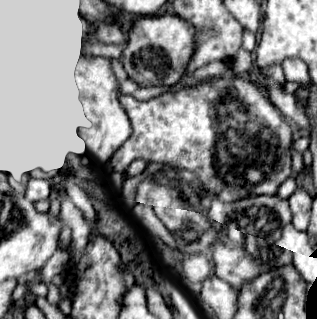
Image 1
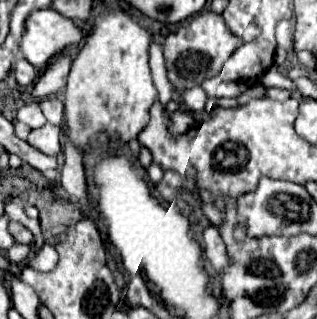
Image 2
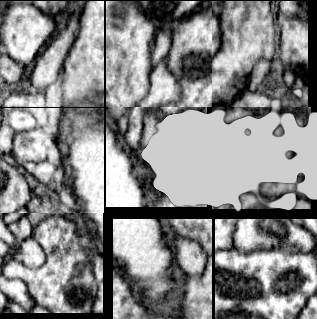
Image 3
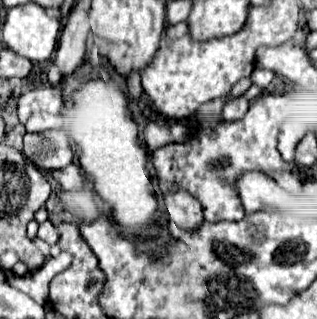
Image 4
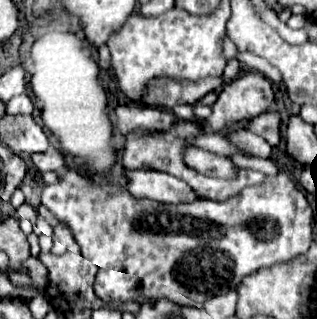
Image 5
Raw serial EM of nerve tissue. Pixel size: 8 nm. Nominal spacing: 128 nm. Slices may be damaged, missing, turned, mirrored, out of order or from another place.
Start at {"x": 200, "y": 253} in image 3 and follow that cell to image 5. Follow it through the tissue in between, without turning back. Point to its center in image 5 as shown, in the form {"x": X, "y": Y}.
{"x": 145, "y": 183}

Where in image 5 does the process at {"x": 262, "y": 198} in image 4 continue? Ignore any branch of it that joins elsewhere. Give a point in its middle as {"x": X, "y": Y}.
{"x": 204, "y": 162}

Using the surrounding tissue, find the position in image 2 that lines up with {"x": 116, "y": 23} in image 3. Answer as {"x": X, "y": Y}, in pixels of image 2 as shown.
{"x": 122, "y": 21}

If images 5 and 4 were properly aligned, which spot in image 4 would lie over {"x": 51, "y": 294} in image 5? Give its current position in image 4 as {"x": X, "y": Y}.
{"x": 52, "y": 301}

